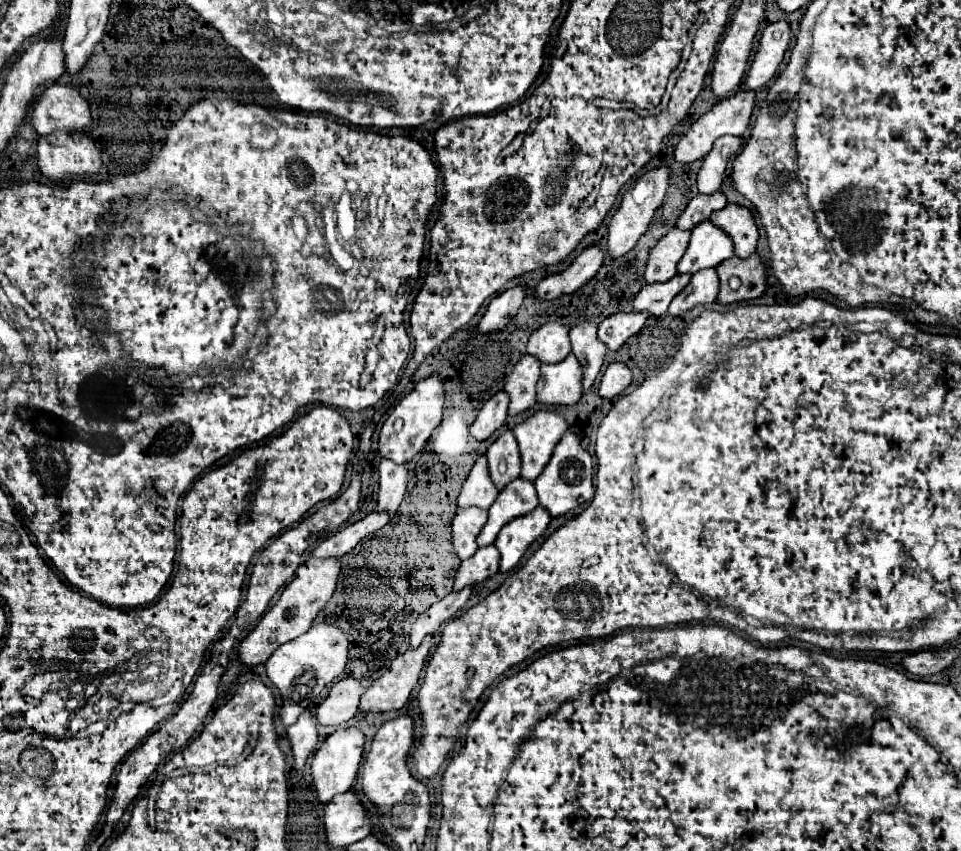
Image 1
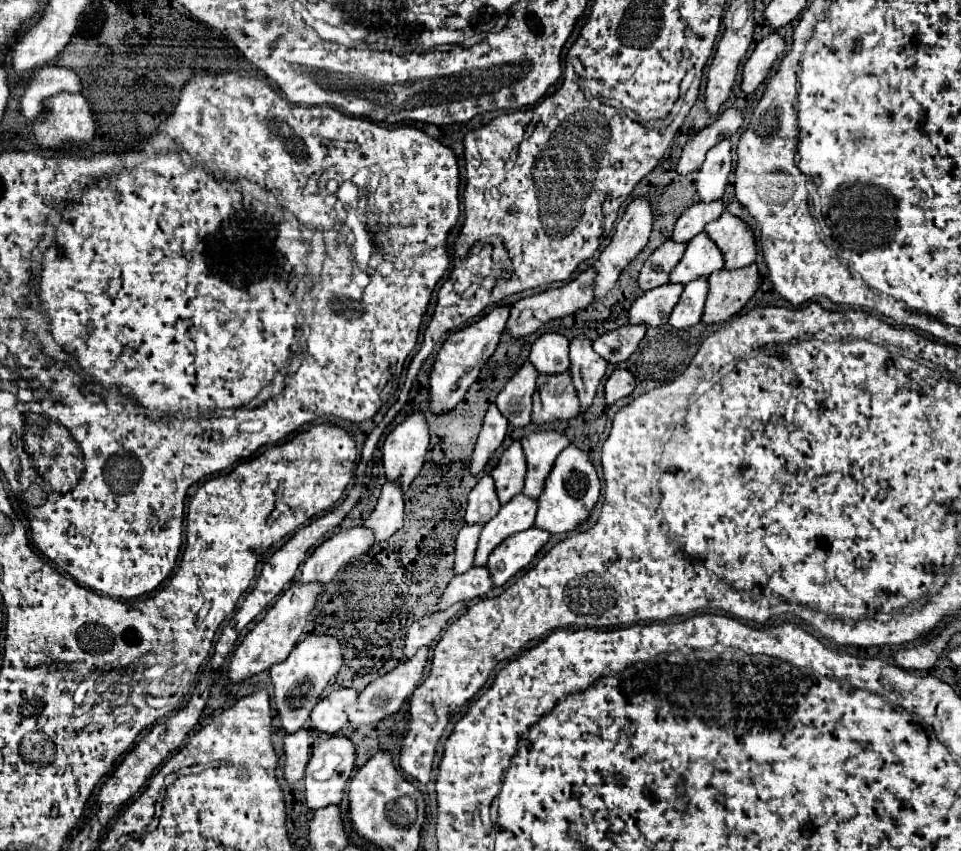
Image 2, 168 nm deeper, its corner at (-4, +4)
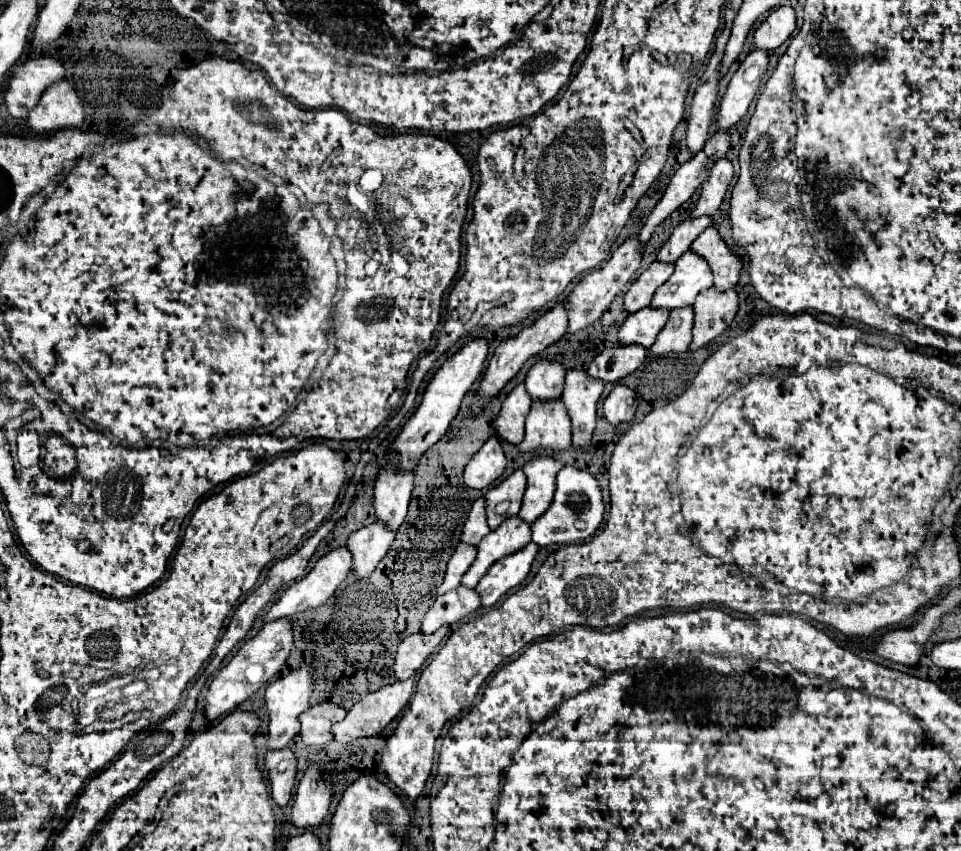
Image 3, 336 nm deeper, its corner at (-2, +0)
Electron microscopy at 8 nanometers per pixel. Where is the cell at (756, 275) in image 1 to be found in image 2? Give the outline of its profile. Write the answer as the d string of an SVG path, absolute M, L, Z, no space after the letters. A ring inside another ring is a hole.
M748 265L734 271L714 271L708 279L708 297L702 315L704 325L728 321L736 315L758 289L758 269Z

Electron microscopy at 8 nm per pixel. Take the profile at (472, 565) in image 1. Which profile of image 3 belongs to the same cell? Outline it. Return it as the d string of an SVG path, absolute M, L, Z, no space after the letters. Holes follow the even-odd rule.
M456 587L448 595L436 597L434 605L422 619L422 631L434 633L442 623L456 623L480 607L480 593L476 589Z

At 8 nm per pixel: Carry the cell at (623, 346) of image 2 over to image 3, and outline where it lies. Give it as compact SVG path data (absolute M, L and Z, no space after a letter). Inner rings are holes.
M618 343L614 347L606 347L602 353L598 353L592 359L588 367L588 375L616 383L622 377L630 375L634 369L638 369L644 357L646 357L644 347L620 347Z

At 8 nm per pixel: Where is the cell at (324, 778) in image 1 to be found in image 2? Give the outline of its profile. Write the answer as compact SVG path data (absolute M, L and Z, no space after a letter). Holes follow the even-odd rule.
M330 737L326 741L320 741L314 751L312 759L306 765L304 775L304 787L306 787L306 805L316 811L328 805L338 805L344 797L344 787L352 775L354 769L354 745L348 737Z

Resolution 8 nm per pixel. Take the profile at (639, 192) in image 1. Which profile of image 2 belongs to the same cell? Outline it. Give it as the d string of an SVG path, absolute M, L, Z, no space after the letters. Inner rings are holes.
M634 199L624 217L620 219L620 223L616 225L616 233L610 241L610 245L602 251L602 255L598 257L598 261L594 263L594 269L596 269L596 279L594 279L594 301L596 299L602 299L604 295L608 295L608 291L616 285L618 277L622 275L622 271L630 265L630 261L646 247L648 243L648 237L650 237L650 231L652 231L652 211L650 211L650 203L648 199Z

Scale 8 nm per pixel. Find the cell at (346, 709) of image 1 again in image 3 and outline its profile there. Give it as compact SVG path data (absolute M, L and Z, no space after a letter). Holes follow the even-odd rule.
M326 701L310 707L300 715L302 723L302 741L304 745L326 745L332 741L332 725L342 721L346 717L346 709Z

